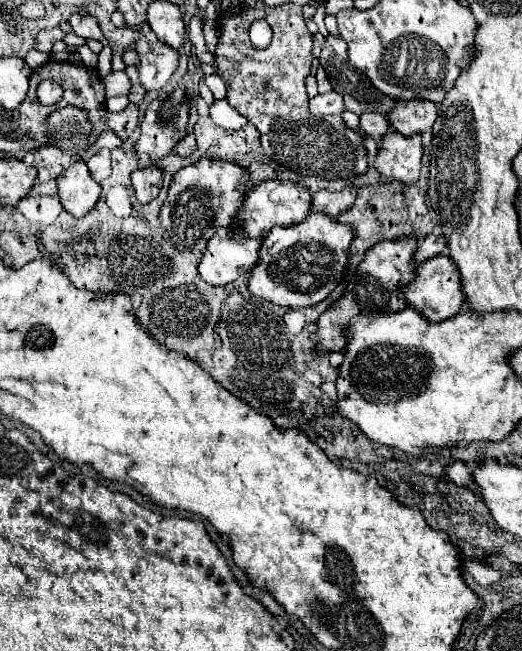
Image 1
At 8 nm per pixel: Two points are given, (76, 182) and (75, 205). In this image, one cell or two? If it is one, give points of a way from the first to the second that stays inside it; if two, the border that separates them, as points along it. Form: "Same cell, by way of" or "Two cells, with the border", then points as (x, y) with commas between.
Same cell, by way of (79, 194)

